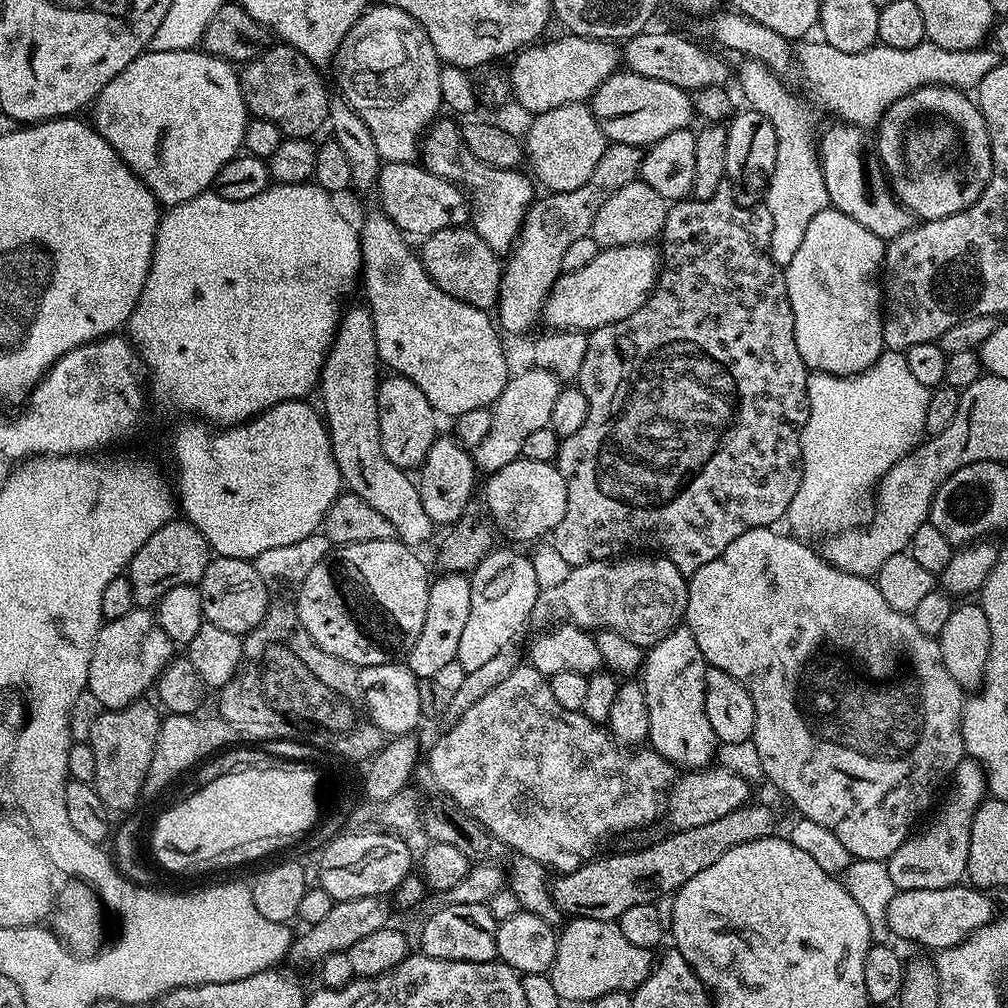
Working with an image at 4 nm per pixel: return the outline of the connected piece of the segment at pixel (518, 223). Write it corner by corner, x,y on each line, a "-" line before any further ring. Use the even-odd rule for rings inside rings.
437,118
428,126
422,137
422,164
428,171
446,178
451,184
459,184
470,201
471,227
498,254
512,251
520,236
528,207
532,204
533,181
515,168
500,169
476,160
473,151
466,146
458,124
452,120

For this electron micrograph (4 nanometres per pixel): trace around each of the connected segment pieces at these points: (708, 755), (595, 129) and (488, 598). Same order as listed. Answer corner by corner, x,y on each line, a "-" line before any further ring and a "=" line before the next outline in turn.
686,626
675,628
666,638
647,649
642,669
642,687
646,694
646,706
650,710
650,730
648,740
653,752
666,758
680,770
703,770
713,763
718,741
714,730
710,730
710,720
706,718
704,691
706,690
706,674
709,666
704,661
702,650
698,650
698,642
690,634
=
587,103
567,104
546,110
531,117
532,125
522,136
526,164
532,167
531,175
545,184
549,193
578,190
594,174
594,166
608,149
609,140
602,134
=
499,548
489,552
487,558
470,573
470,614
466,617
466,626
462,629
456,655
456,664
461,673
480,669
485,662
490,662
490,658
494,658
494,654
509,647
515,641
512,639
527,626
528,619
533,619
536,611
536,599
540,597
542,589
534,578
531,559
525,553
523,556
520,552

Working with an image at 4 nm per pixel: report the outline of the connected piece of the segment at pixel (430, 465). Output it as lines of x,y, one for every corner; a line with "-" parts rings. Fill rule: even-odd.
437,435
430,446
423,464
418,469
418,485
422,500
422,510
431,518
433,525
451,526
460,519
464,509
473,503
472,487
476,484
478,469
469,449
465,448
455,435

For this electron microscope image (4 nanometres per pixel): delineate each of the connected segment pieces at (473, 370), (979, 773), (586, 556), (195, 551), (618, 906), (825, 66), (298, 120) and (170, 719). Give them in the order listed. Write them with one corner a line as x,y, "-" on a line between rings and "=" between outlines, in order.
373,210
365,218
364,225
362,223
359,225
358,231
360,233
360,254
362,257
362,288
364,284
364,292
368,295
366,307
372,314
373,326
377,336
379,363
385,369
388,367
388,370
391,370
395,375
410,378
410,382
414,382
414,386
418,386
418,390
422,390
422,394
426,394
426,402
430,402
432,409
441,417
449,416
449,418
455,418
466,414
466,410
491,408
496,403
497,398
502,394
502,390
508,385
510,379
508,356
504,353
504,344
500,341
501,333
498,331
493,317
485,309
475,308
458,298
454,298
450,294
446,294
446,290
442,290
434,283
428,271
424,269
424,264
420,261
417,249
415,247
411,248
407,244
409,241
406,239
405,233
401,232
398,226
394,226
394,222
389,216
385,216
383,212
=
971,758
960,760
952,771
947,792
948,797
945,798
936,820
913,831
912,835
906,838
906,842
902,842
902,846
898,846
898,850
894,850
894,854
887,860
887,876
893,889
902,892
938,890
949,888
951,884
959,884
965,879
970,854
970,826
974,822
978,806
989,795
984,767
=
721,190
714,198
677,200
669,207
662,233
662,271
660,279
646,303
630,318
622,322
593,328
588,333
586,358
578,387
586,394
589,413
578,434
570,434
560,441
560,450
554,461
566,482
566,514
550,533
550,543
570,565
590,564
597,560
611,560
633,550
665,556
678,566
685,578
693,576
706,562
714,562
746,530
776,526
787,517
788,507
798,494
804,466
800,463
800,436
808,421
808,377
810,370
798,354
794,338
794,310
786,290
784,268
774,262
770,254
770,234
774,218
770,218
767,203
739,204
731,191
=
174,518
166,526
162,526
146,538
146,542
138,549
138,554
126,569
130,586
134,586
136,607
151,609
157,600
166,594
166,590
174,590
174,586
187,584
199,585
202,574
206,574
206,566
210,559
210,549
206,538
196,527
183,518
=
749,802
714,822
706,822
706,826
672,830
665,840
648,844
637,852
601,855
572,872
557,875
550,884
552,903
557,904
561,913
568,918
585,916
619,921
622,913
630,910
630,906
656,904
663,896
671,897
679,892
683,884
694,878
694,874
706,870
706,866
714,866
714,862
718,862
726,850
740,846
742,842
771,836
776,831
775,810
768,804
=
805,39
799,45
801,48
795,49
795,63
798,68
800,64
804,80
820,99
821,106
829,108
836,115
833,117
843,123
857,126
875,125
884,111
898,102
898,98
923,88
925,84
944,84
947,88
974,90
982,78
986,78
986,74
990,74
990,70
994,70
994,66
1002,61
1000,53
988,46
970,50
942,50
942,46
925,42
910,50
896,50
876,42
873,48
847,52
844,46
823,44
820,40
812,39
=
283,42
277,45
277,48
265,48
239,69
242,98
255,119
274,122
285,137
315,137
315,132
328,124
330,103
328,88
320,77
321,69
311,64
298,49
289,48
=
165,715
160,722
160,733
156,739
154,758
150,762
150,770
144,779
143,795
156,796
167,784
172,784
187,768
195,769
204,761
216,756
221,750
235,745
237,729
225,720
213,718
203,720
203,715
190,716

